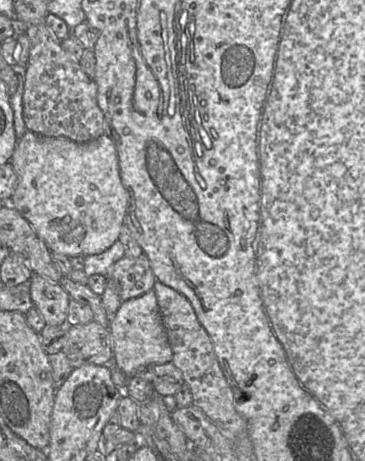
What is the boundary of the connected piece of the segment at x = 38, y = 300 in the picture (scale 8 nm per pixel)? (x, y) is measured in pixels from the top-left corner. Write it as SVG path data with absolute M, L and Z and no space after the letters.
M33 274L30 281L30 295L47 325L67 324L70 296L60 283L54 283L39 274Z

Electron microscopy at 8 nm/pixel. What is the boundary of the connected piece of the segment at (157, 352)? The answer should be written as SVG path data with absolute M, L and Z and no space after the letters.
M154 289L122 301L117 312L110 318L109 330L112 335L114 362L127 377L133 377L140 368L147 365L159 365L172 361L172 349Z

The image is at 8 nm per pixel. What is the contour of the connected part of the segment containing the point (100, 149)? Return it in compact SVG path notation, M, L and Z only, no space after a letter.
M26 131L17 141L11 165L17 175L9 204L32 226L51 253L66 256L100 254L118 239L128 207L115 143L107 135L86 143Z

